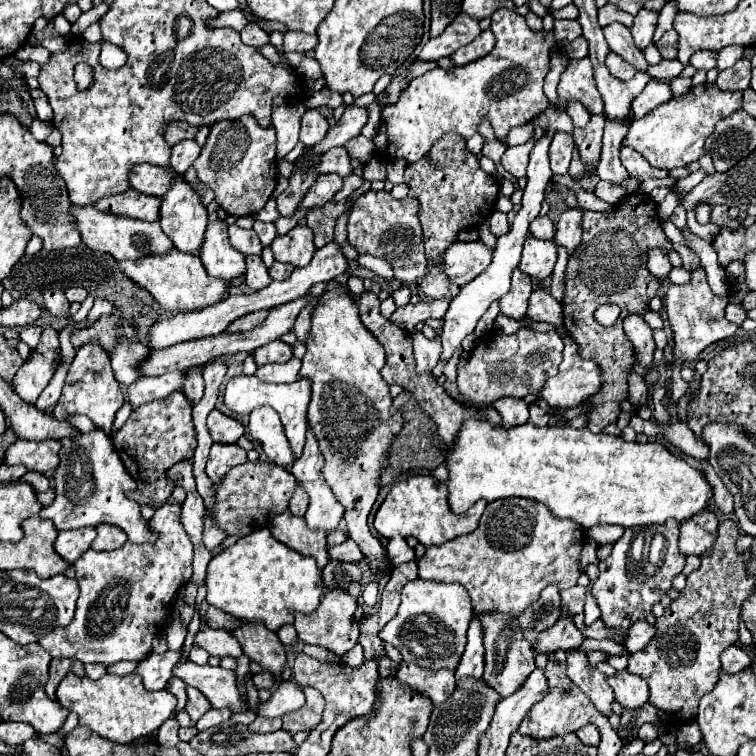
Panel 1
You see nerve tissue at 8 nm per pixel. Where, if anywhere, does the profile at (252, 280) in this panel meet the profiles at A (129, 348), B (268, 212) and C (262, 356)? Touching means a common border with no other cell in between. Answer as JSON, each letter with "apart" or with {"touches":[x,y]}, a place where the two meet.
{"A":"apart","B":"apart","C":"apart"}

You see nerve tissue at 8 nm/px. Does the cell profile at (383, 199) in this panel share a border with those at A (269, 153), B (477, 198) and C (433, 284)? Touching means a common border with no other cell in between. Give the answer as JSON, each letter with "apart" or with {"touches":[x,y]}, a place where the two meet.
{"A":"apart","B":{"touches":[421,227]},"C":{"touches":[425,275]}}

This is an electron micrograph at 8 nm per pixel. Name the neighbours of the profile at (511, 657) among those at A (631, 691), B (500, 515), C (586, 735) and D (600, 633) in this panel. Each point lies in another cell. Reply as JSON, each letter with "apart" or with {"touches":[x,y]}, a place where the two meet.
{"A":"apart","B":{"touches":[499,611]},"C":"apart","D":"apart"}

